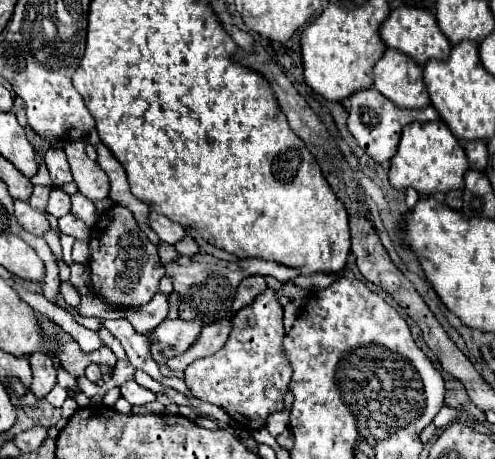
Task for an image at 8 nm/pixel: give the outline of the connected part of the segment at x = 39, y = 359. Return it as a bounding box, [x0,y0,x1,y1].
[31,353,57,399]

